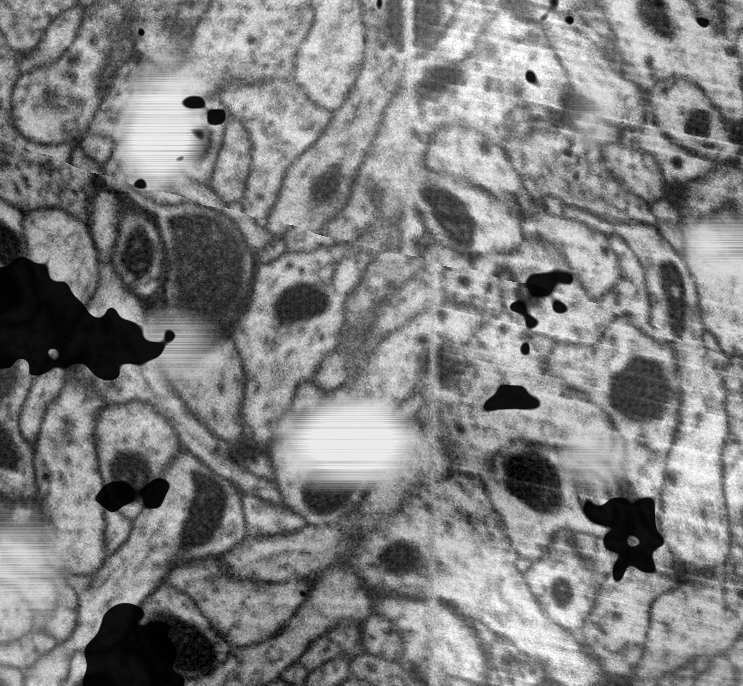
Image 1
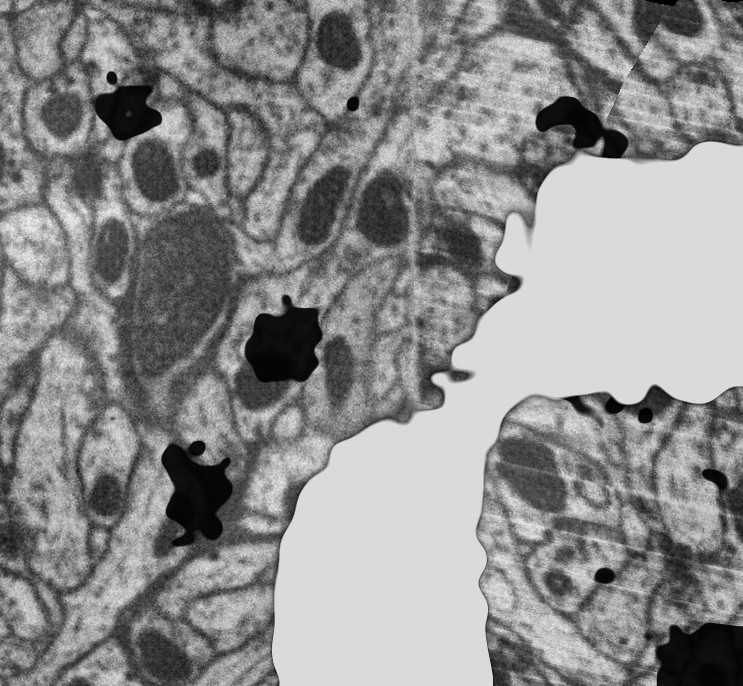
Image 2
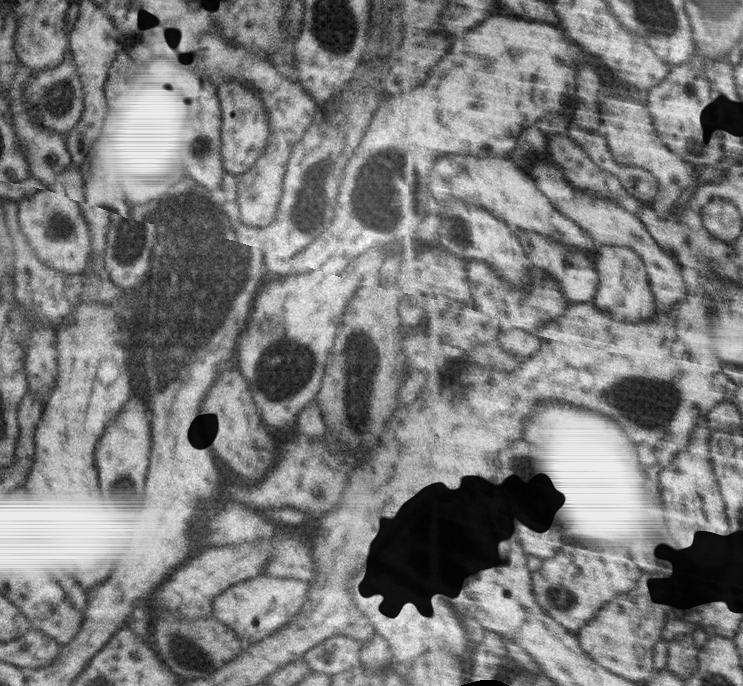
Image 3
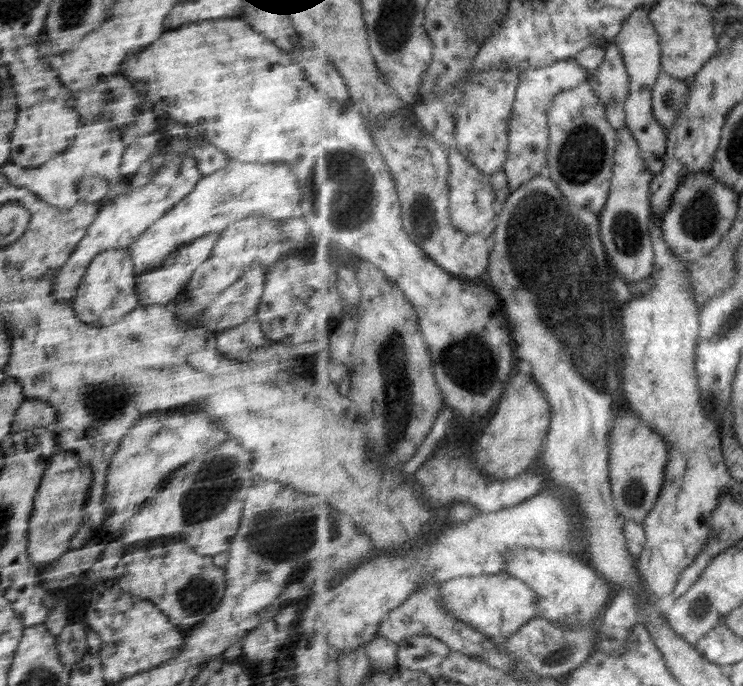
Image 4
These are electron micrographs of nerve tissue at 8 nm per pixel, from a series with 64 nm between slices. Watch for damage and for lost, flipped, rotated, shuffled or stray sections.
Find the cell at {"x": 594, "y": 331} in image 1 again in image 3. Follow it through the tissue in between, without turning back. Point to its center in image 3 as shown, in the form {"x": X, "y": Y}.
{"x": 526, "y": 309}

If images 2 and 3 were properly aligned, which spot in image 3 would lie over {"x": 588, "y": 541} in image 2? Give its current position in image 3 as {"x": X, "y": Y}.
{"x": 594, "y": 556}

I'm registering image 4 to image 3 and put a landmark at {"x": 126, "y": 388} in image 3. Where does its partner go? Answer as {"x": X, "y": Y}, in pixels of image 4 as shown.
{"x": 629, "y": 385}

